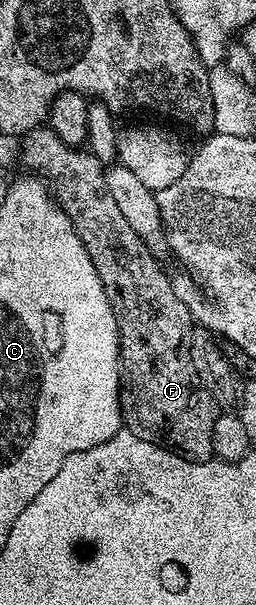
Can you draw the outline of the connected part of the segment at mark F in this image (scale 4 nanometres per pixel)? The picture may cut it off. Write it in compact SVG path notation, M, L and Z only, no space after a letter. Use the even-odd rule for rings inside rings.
M48 127L32 129L31 132L24 134L20 144L20 164L25 164L29 168L26 170L32 171L36 176L47 182L57 204L71 219L79 239L83 239L83 247L87 247L87 251L91 255L91 263L95 263L95 271L99 271L99 279L107 291L107 299L117 316L117 334L121 344L121 416L128 432L134 437L141 438L142 442L152 443L161 449L170 449L172 453L177 453L187 461L196 463L198 461L210 460L213 457L213 432L215 431L215 423L219 416L219 406L215 398L209 394L209 388L198 377L197 368L194 367L193 360L191 359L191 335L195 328L193 313L181 302L181 297L173 290L173 285L169 282L168 275L161 270L160 263L153 258L156 257L154 250L148 249L145 246L145 241L139 239L139 235L135 235L134 229L131 228L131 223L127 223L125 216L120 213L119 206L116 205L114 197L111 196L111 191L107 191L106 166L96 158L94 153L82 151L80 148L63 143L63 139L59 139L59 135L55 135L55 131Z

